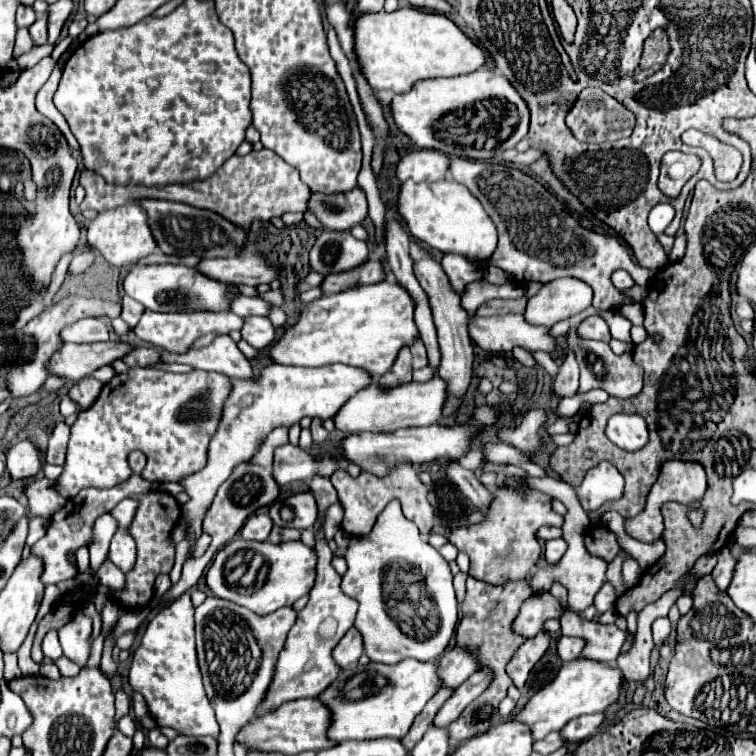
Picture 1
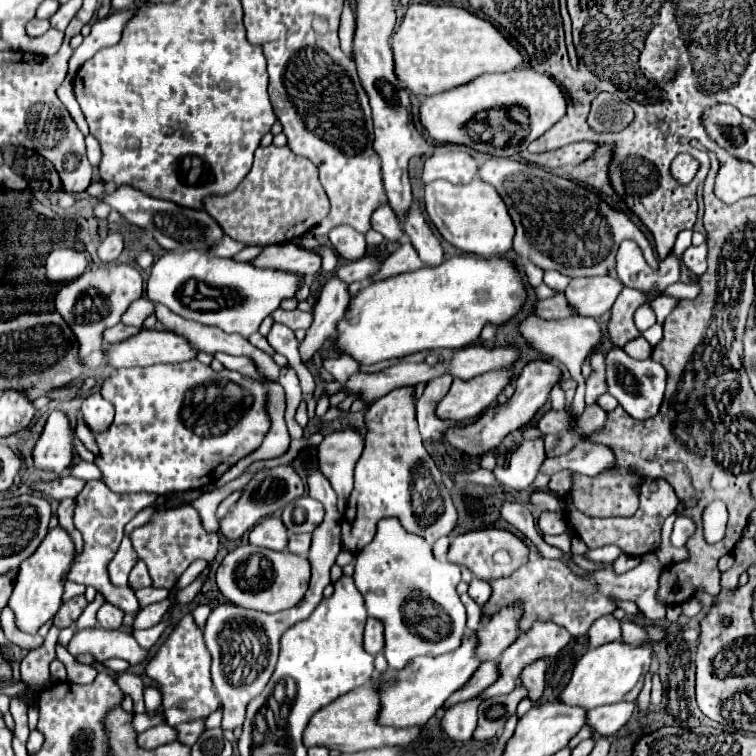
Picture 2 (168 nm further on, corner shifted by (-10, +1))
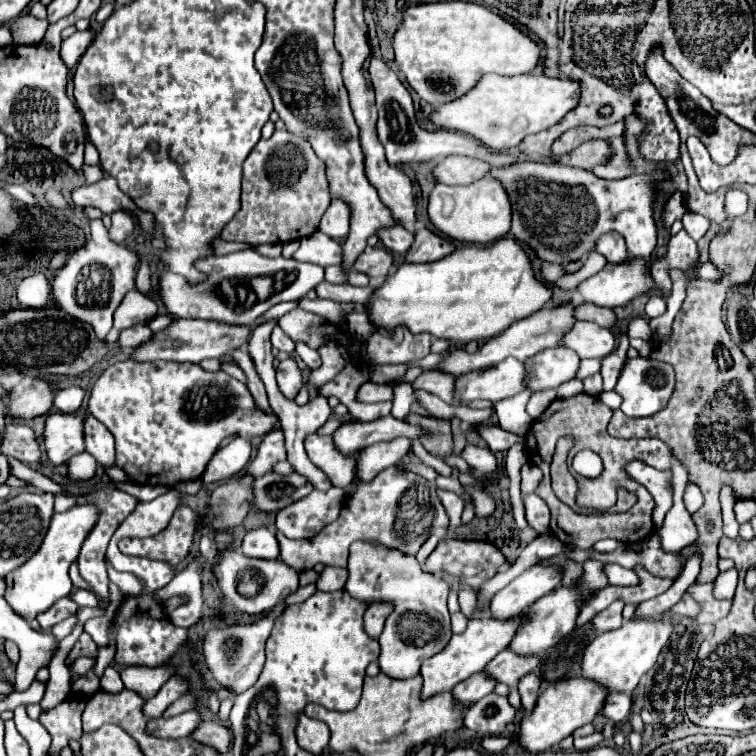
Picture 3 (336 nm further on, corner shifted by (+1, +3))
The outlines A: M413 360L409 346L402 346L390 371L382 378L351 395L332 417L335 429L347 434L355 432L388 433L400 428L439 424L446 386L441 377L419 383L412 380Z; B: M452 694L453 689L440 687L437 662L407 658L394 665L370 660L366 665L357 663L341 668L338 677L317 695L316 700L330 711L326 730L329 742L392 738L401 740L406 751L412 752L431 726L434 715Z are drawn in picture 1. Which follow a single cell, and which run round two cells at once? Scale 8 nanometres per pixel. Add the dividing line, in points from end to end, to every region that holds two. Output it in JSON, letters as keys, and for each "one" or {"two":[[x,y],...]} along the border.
{"A":{"two":[[378,379],[382,385],[386,386],[411,380]]},"B":{"two":[[441,688],[413,718],[401,740]]}}

